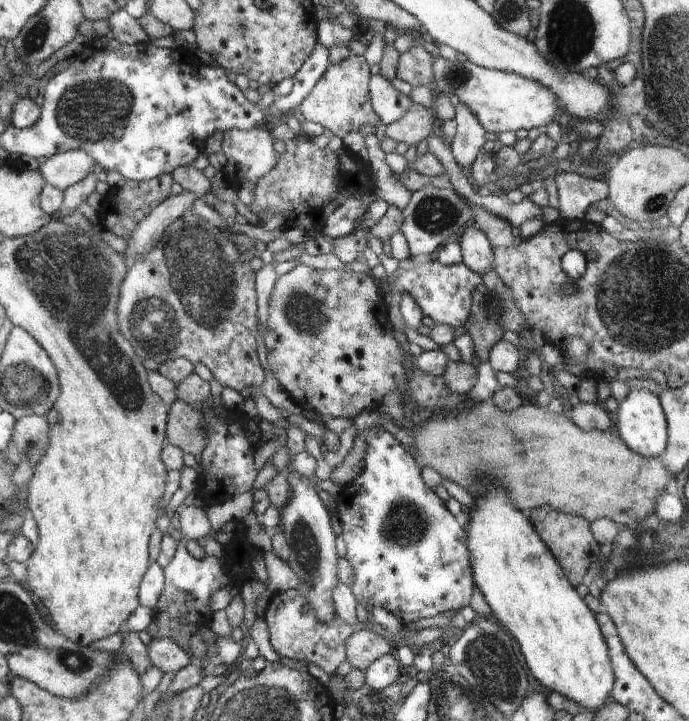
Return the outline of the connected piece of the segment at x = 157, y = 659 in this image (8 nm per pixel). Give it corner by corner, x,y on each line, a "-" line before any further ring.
146,639
146,644
151,664
170,677
193,662
178,643
169,639

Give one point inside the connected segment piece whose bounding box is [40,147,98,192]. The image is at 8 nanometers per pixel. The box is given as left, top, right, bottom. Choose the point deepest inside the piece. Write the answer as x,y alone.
64,170

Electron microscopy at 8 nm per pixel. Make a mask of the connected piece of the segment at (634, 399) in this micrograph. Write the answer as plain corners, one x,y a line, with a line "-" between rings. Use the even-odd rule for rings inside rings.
632,389
625,400
620,402
614,420
613,428
620,435
622,441
639,456
654,459
661,457
667,446
667,423
660,400
648,390

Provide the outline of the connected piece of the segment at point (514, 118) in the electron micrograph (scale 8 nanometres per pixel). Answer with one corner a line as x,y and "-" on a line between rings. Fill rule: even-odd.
435,58
433,76
437,91
446,96
456,92
458,99
473,111
486,133
490,132
496,136
507,131
516,133
520,129
545,130
547,124
554,120
556,110
560,107
557,104
557,97
537,81
519,76
514,72
484,69
469,61

